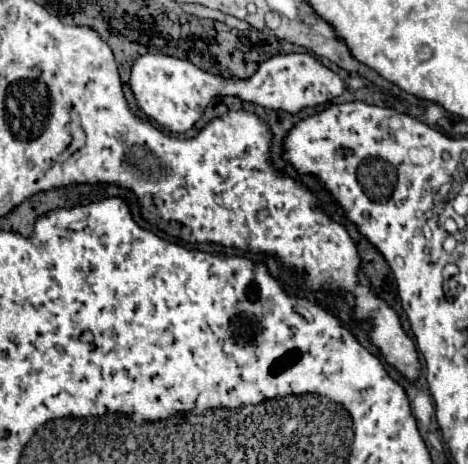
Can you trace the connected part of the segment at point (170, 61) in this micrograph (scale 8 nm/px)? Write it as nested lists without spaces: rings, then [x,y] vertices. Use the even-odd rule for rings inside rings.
[[[142,55],[136,59],[130,75],[130,85],[138,107],[154,119],[158,125],[172,133],[184,133],[194,127],[194,123],[204,113],[204,103],[208,103],[208,77],[214,77],[190,61],[170,57],[170,55]]]

